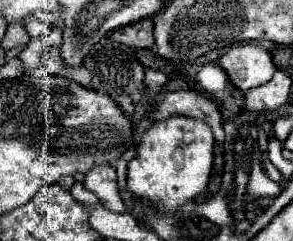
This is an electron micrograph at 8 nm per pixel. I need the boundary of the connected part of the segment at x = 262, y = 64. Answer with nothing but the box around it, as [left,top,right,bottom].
[220,44,276,92]

